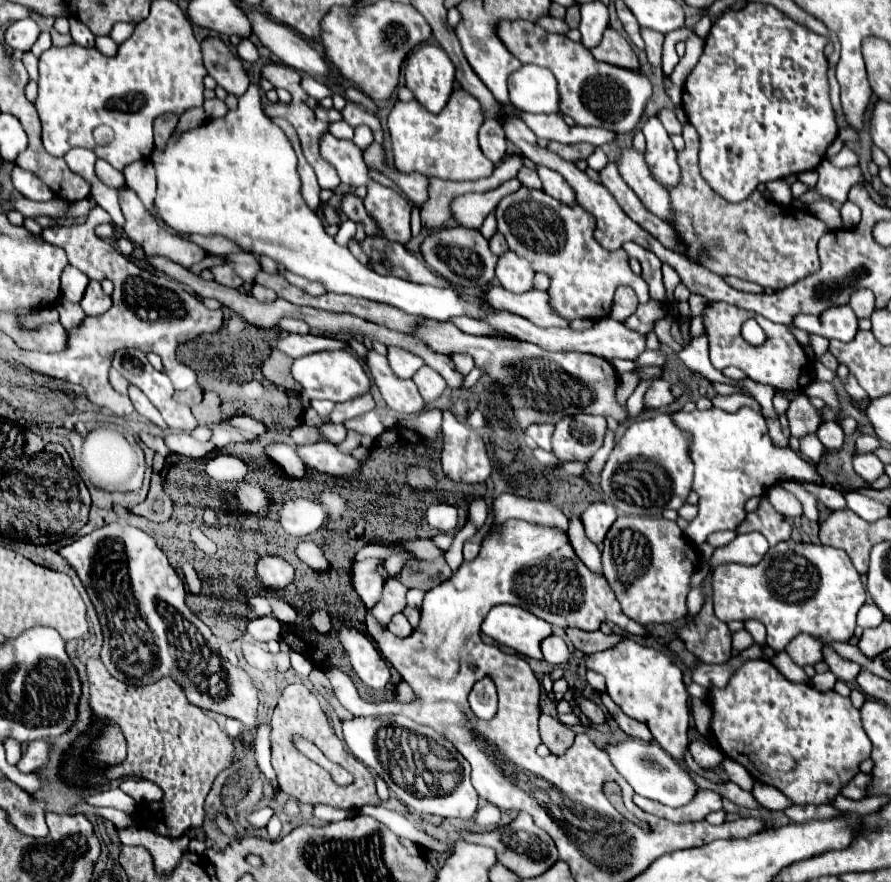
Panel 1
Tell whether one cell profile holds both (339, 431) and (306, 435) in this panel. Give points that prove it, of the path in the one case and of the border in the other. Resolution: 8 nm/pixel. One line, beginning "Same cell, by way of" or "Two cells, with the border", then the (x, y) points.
Two cells, with the border (318, 426), (321, 438), (325, 438), (325, 440), (327, 440), (327, 442), (330, 443)

